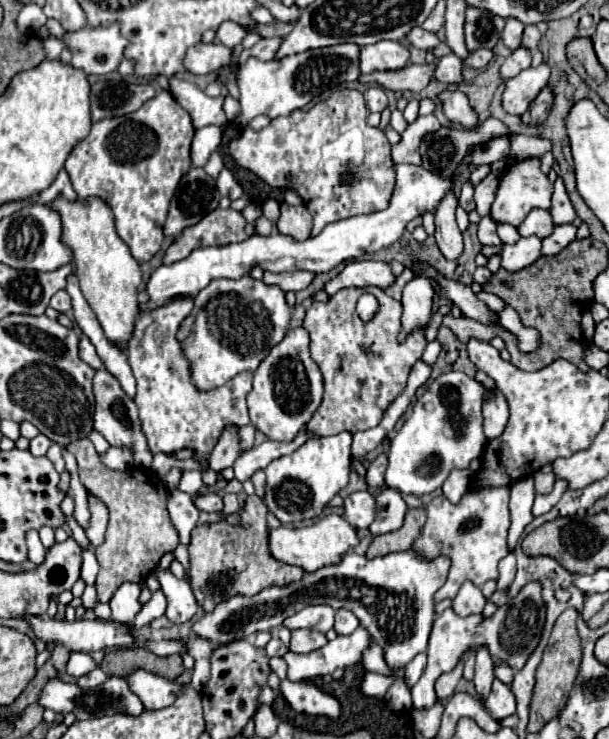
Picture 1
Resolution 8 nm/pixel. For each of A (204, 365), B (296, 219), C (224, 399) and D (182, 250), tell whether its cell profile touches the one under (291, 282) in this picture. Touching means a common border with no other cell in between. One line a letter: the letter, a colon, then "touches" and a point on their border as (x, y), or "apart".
A: touches (274, 284)
B: apart
C: apart
D: apart

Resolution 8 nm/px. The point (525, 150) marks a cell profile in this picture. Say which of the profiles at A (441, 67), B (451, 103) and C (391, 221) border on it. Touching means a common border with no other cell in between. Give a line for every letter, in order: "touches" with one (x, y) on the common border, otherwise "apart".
A: apart
B: apart
C: touches (510, 144)

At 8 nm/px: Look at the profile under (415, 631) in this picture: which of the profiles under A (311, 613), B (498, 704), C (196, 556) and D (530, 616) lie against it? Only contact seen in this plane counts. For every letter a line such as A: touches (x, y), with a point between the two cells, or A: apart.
A: touches (306, 606)
B: apart
C: touches (252, 595)
D: touches (430, 633)

